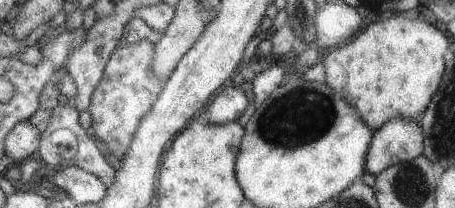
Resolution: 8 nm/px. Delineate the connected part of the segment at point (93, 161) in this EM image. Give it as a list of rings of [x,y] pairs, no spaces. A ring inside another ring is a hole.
[[[63,101],[53,110],[49,125],[44,129],[43,140],[37,158],[42,163],[59,165],[62,169],[78,166],[87,172],[100,176],[109,187],[112,187],[117,176],[116,168],[108,162],[106,156],[102,154],[102,150],[98,148],[96,140],[82,126],[80,113],[81,111],[78,108],[69,106],[66,101]]]

